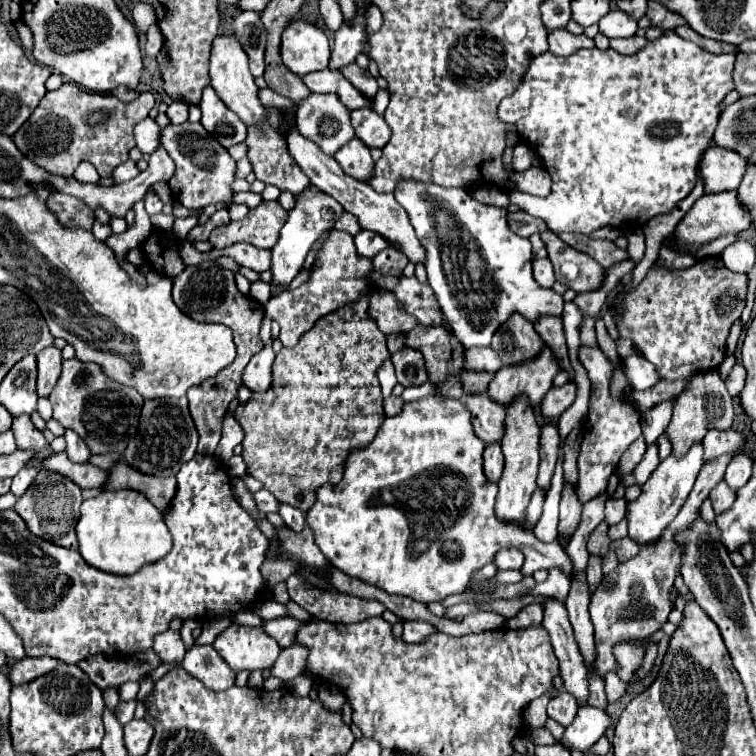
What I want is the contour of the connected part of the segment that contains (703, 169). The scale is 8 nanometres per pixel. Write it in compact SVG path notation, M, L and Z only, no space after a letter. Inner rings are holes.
M711 147L699 165L699 173L703 179L705 193L721 193L729 189L737 189L745 175L747 161L735 151L723 151Z

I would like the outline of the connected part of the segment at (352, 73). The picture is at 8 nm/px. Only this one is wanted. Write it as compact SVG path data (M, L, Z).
M351 65L351 67L343 67L343 75L357 87L357 91L363 91L363 95L367 99L375 99L375 93L377 93L379 85L369 71L365 71L357 65Z

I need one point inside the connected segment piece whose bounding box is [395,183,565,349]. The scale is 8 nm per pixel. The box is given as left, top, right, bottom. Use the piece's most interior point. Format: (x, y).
(480, 270)

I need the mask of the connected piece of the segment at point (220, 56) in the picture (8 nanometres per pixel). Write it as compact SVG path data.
M217 35L211 47L211 57L209 57L209 77L211 77L211 87L219 95L219 99L233 111L237 113L245 125L259 123L263 119L263 107L257 97L257 85L253 81L253 75L247 65L247 53L241 45L241 41L235 35Z

